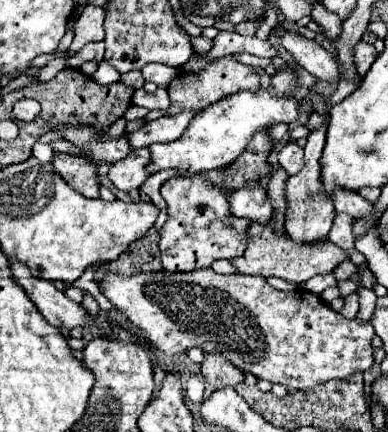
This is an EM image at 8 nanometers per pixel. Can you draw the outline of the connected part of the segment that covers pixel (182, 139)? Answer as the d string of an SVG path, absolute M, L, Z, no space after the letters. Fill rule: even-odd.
M291 64L285 72L277 72L271 78L271 86L271 90L259 88L259 92L237 92L229 98L223 98L197 114L177 140L167 144L151 144L151 162L147 166L147 172L155 174L175 168L187 174L201 174L213 168L225 168L225 164L231 164L231 160L235 160L243 152L243 148L259 128L269 128L279 122L293 124L299 116L299 110L297 102L293 98L287 98L287 92L297 90L299 84L295 84Z

